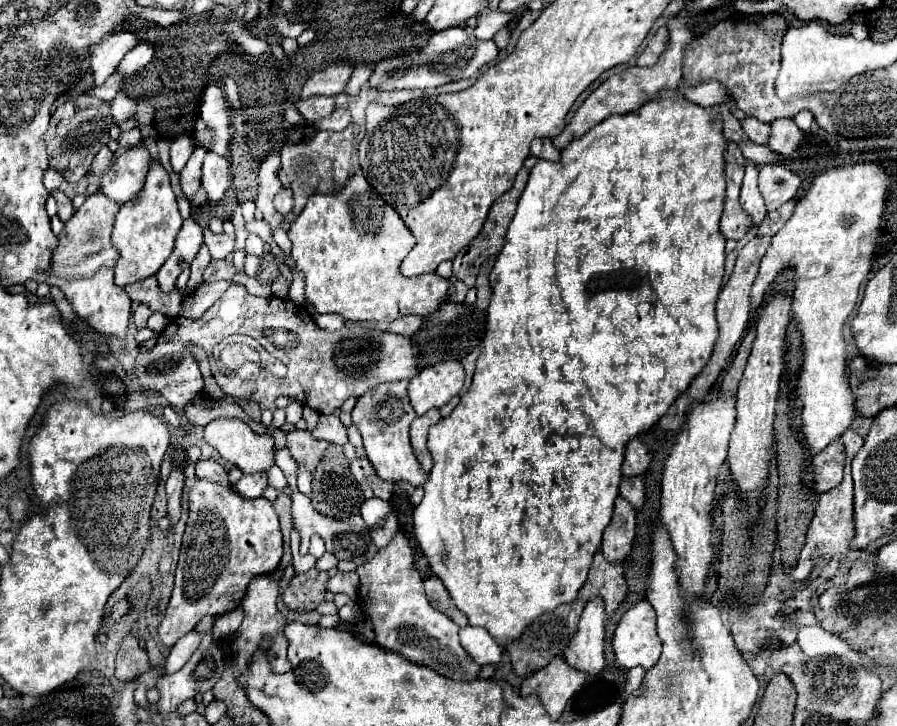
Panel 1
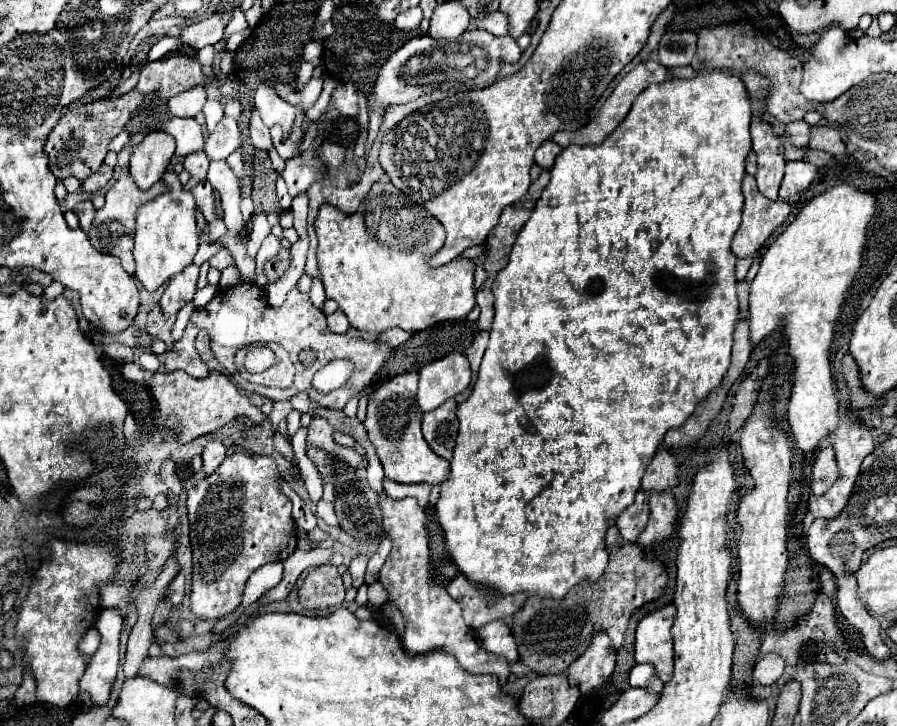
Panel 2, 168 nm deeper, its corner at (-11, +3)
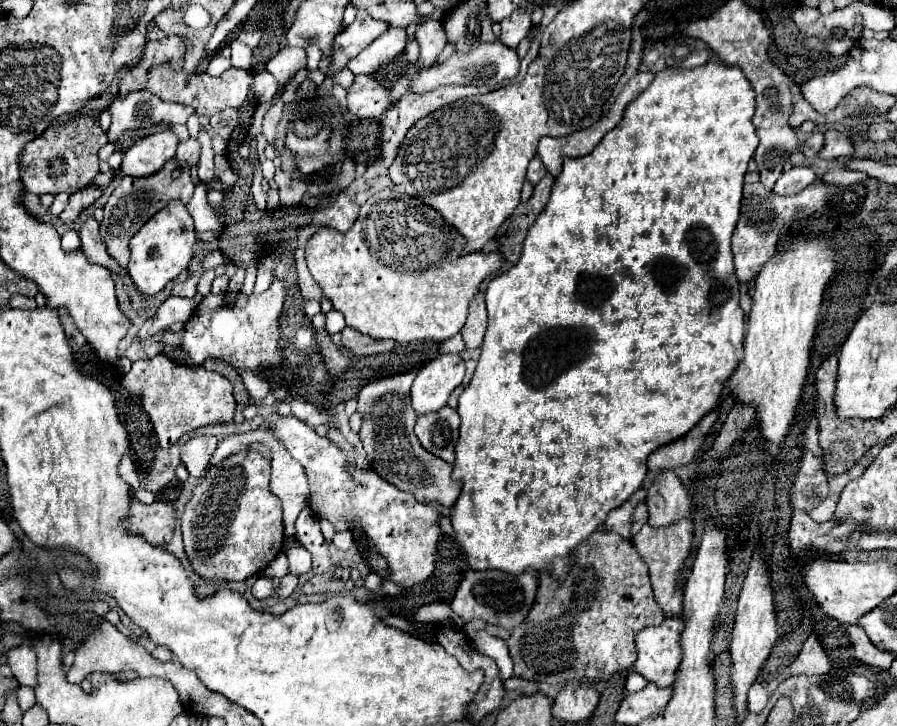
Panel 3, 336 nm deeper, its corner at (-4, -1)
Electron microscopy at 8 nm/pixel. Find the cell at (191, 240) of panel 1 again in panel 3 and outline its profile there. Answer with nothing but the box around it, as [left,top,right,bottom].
[136,295,196,339]

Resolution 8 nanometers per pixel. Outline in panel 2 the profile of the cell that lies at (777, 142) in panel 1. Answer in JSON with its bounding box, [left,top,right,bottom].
[809,125,845,157]

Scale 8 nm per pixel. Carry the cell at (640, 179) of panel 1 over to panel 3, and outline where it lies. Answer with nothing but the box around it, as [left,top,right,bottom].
[450,61,758,581]

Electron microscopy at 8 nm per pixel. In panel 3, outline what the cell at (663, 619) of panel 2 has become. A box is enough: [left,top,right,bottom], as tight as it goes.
[634,617,682,687]

